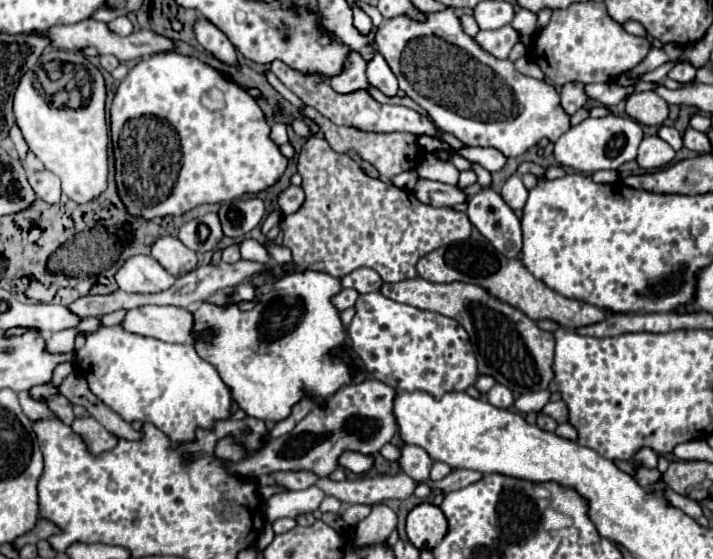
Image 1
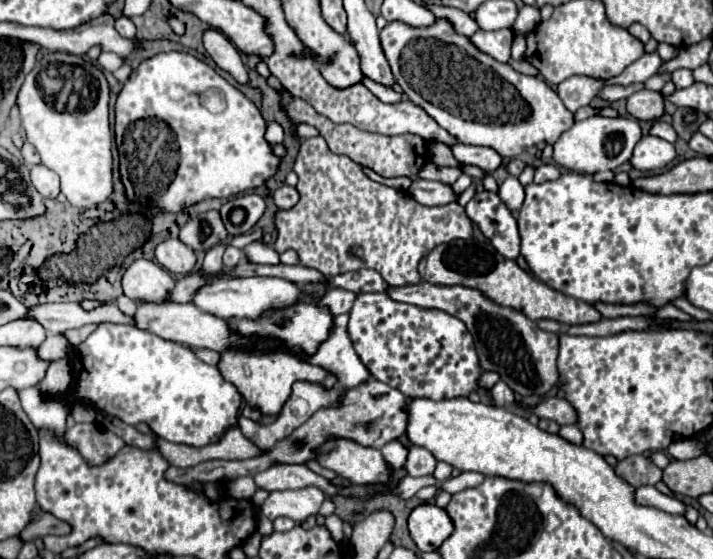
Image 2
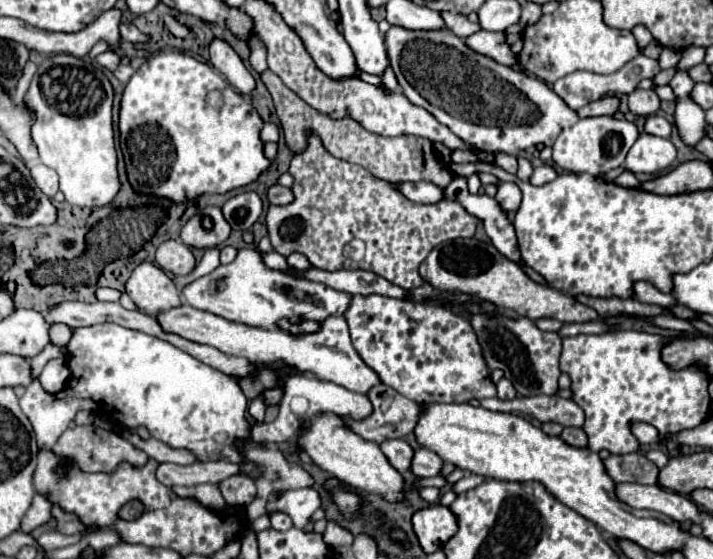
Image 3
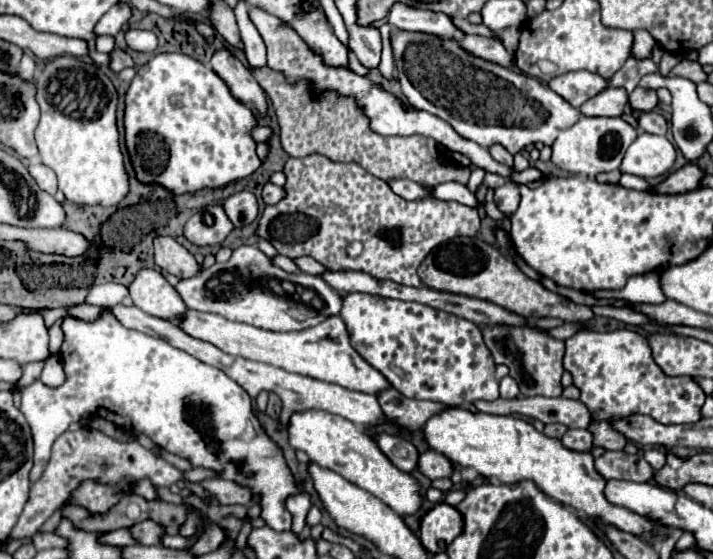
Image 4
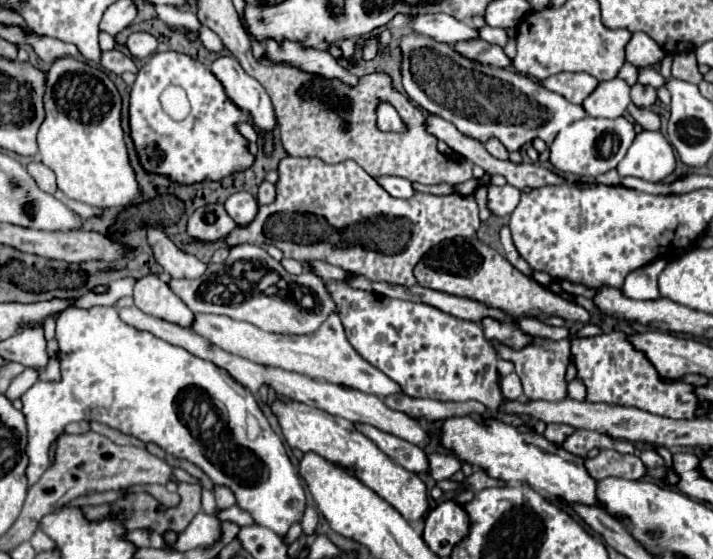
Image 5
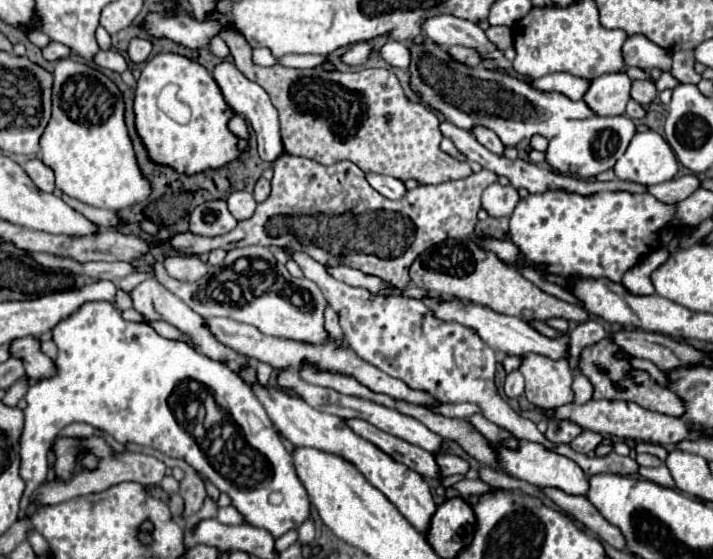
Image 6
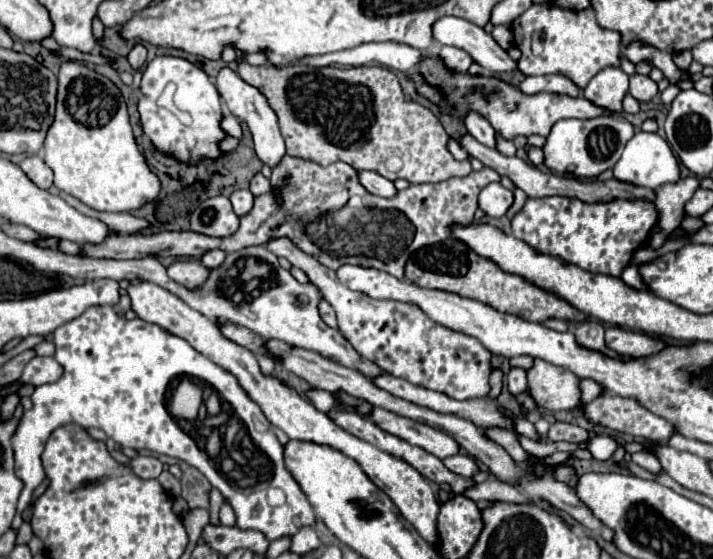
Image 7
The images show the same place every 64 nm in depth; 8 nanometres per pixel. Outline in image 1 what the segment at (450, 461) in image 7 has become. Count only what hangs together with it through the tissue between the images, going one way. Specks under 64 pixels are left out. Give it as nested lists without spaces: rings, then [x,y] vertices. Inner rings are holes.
[[[410,444],[402,446],[398,464],[414,482],[432,484],[432,480],[430,480],[430,468],[432,468],[430,456],[420,446],[410,446]]]

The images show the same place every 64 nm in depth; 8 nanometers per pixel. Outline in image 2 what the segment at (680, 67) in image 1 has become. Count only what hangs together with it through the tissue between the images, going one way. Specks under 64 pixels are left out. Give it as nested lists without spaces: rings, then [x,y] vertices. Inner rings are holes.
[[[680,68],[680,70],[674,70],[674,72],[672,72],[672,82],[676,84],[676,88],[686,88],[686,86],[694,84],[694,76],[692,76],[692,70],[688,70],[688,68]]]

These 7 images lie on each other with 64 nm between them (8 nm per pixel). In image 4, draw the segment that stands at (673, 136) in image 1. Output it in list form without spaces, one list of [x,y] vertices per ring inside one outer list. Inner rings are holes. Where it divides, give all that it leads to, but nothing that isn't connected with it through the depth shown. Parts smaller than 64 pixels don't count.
[[[642,112],[638,124],[644,132],[650,132],[650,134],[664,136],[668,132],[668,124],[666,124],[664,116],[660,116],[658,112]]]

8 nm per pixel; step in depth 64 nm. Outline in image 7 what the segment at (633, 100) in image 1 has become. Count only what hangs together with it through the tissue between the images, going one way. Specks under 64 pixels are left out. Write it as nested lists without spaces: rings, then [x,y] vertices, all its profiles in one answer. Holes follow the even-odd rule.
[[[632,76],[630,78],[630,94],[638,100],[638,102],[650,102],[656,94],[658,94],[658,86],[656,82],[652,82],[648,76]]]

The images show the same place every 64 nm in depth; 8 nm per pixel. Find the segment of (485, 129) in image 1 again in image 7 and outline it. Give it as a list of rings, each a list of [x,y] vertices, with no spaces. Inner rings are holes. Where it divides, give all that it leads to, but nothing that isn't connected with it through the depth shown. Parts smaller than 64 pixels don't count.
[[[424,56],[422,62],[416,66],[418,74],[424,78],[424,84],[440,90],[444,96],[446,104],[454,108],[454,118],[464,120],[470,112],[476,112],[492,124],[492,128],[504,138],[504,140],[514,140],[516,136],[548,136],[552,126],[558,120],[564,118],[596,118],[602,116],[604,110],[596,108],[592,102],[584,100],[584,96],[570,98],[566,94],[524,94],[518,86],[504,82],[496,76],[484,76],[484,74],[458,74],[442,62],[440,56]]]

